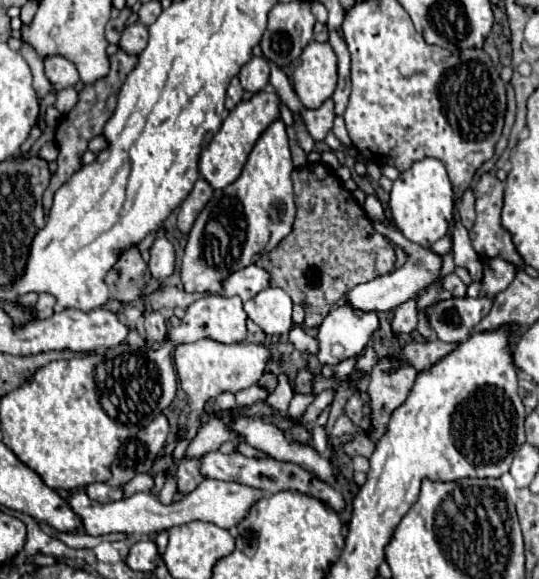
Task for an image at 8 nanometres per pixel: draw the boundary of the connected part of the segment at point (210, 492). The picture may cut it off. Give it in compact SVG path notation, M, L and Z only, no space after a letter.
M205 479L197 489L191 493L179 497L171 505L161 505L157 497L151 493L135 493L129 499L119 499L113 503L97 503L91 501L83 491L77 491L71 499L69 505L71 509L81 517L85 525L85 533L89 535L105 535L105 533L125 533L125 535L153 535L163 529L171 529L175 525L191 523L191 521L209 521L215 525L221 525L223 529L235 527L241 523L249 509L265 497L265 491L253 489L241 483L227 483L227 481L217 481L217 479Z

